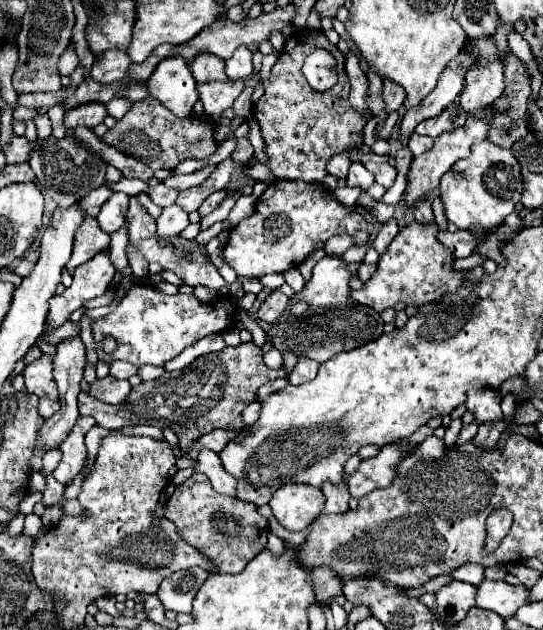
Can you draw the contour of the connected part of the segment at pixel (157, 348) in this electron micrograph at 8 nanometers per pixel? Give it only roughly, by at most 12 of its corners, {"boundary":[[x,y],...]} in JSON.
{"boundary":[[134,285],[108,313],[118,349],[164,365],[230,327],[234,305]]}

